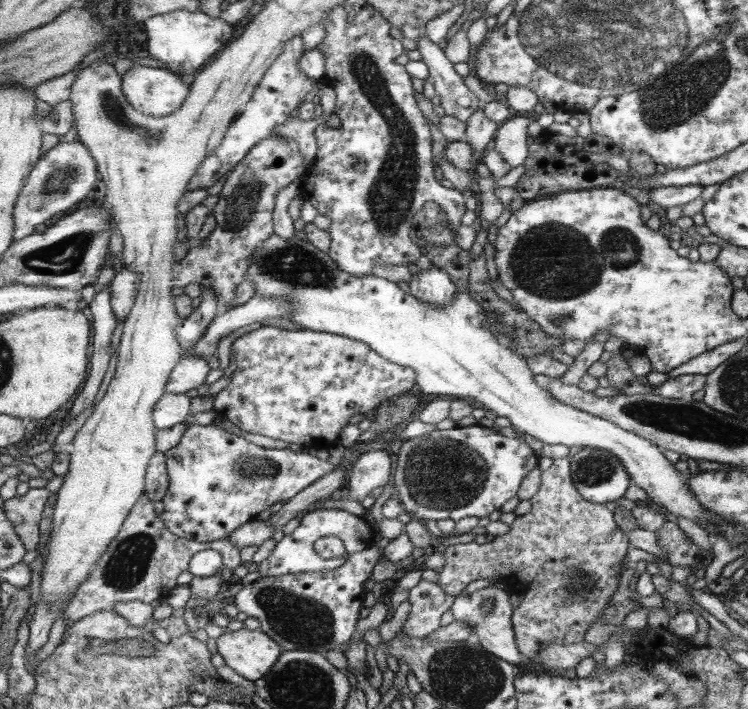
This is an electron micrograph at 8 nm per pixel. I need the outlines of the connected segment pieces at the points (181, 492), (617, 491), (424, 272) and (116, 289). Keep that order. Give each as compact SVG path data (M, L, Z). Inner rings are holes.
M197 423L188 424L178 444L164 453L169 487L161 500L164 503L161 520L173 534L185 539L212 542L228 538L234 530L240 529L250 520L256 520L260 512L268 510L270 506L278 502L288 502L304 488L308 489L310 485L318 481L318 478L324 477L324 474L333 472L344 459L346 450L347 448L342 445L334 446L329 451L330 458L324 461L310 456L307 450L292 452L289 449L276 450L276 448L256 446L244 440L242 436L218 428L214 423L209 426L200 426Z
M585 448L572 451L570 457L573 482L588 502L607 504L625 496L630 475L608 450Z
M436 265L428 268L419 268L412 273L410 281L410 293L418 297L422 302L432 305L446 305L456 295L456 285L452 277L439 269Z
M122 269L116 273L114 279L109 283L110 305L114 309L116 321L121 323L137 300L137 290L140 289L140 278L133 270Z

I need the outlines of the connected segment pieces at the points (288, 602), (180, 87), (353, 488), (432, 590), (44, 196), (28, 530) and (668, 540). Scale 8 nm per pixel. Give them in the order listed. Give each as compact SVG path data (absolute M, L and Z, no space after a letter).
M376 544L360 553L345 555L345 564L335 569L320 572L305 572L280 576L262 576L247 586L239 586L232 594L239 612L254 616L260 621L259 630L275 639L284 651L308 650L325 655L328 650L341 649L352 638L356 622L360 620L364 582L370 578L372 568L376 568L382 549Z
M132 66L122 74L122 90L129 102L142 114L156 118L176 113L188 100L189 84L173 71L152 66Z
M370 450L362 453L350 471L346 488L351 498L363 500L372 494L374 488L384 486L391 481L394 470L393 451Z
M421 580L410 589L410 613L402 627L404 634L410 638L424 638L442 628L440 618L449 610L446 604L449 595L438 583Z
M62 141L48 150L29 174L28 181L17 198L14 208L15 240L29 237L35 233L34 230L38 230L38 226L47 226L48 218L52 218L58 212L74 208L78 202L84 200L95 189L98 171L100 170L96 159L83 142Z
M30 487L29 491L23 496L17 495L10 500L4 500L6 517L12 522L14 531L18 534L27 550L38 550L38 541L40 541L39 523L43 514L43 508L46 506L50 495L50 491L46 487Z
M666 521L655 536L658 539L658 546L666 552L666 561L671 566L686 566L696 572L706 569L712 562L713 551L694 544L674 521Z

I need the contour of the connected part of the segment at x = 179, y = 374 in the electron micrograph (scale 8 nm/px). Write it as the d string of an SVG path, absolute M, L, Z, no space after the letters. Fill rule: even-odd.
M186 354L178 361L168 379L165 394L183 394L204 385L208 373L212 370L208 358Z

